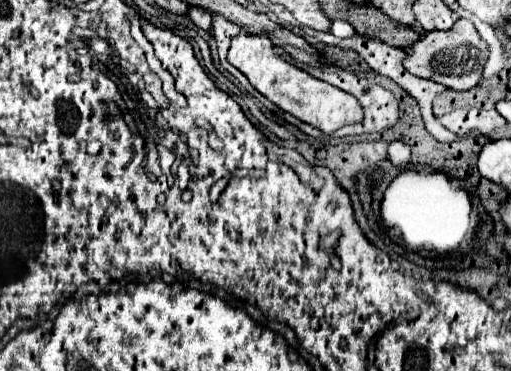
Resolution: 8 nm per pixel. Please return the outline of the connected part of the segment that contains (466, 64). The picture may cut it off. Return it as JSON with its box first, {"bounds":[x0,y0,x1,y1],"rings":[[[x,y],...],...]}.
{"bounds":[405,18,489,92],"rings":[[[463,18],[457,20],[451,30],[429,32],[417,44],[413,44],[411,50],[407,50],[407,52],[409,52],[409,58],[405,60],[405,68],[411,74],[415,74],[419,78],[429,78],[429,80],[441,82],[447,88],[457,90],[457,92],[477,86],[477,82],[481,80],[481,74],[483,74],[483,66],[489,58],[489,46],[479,36],[473,22],[463,20]]]}

